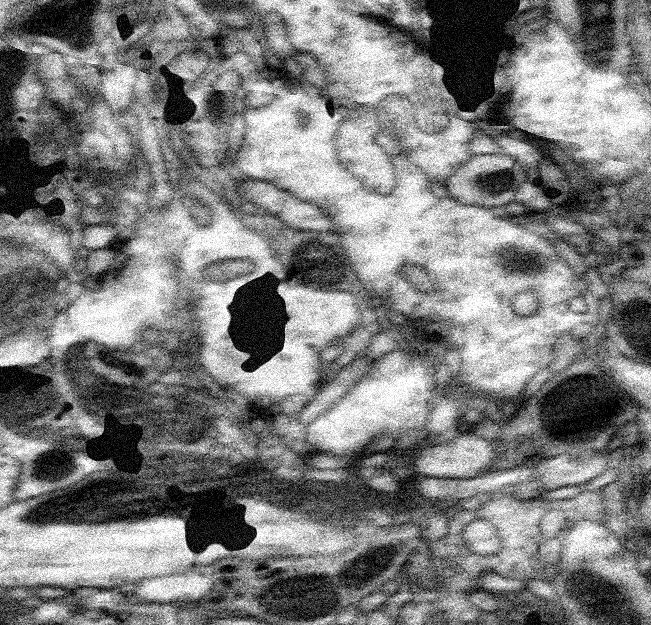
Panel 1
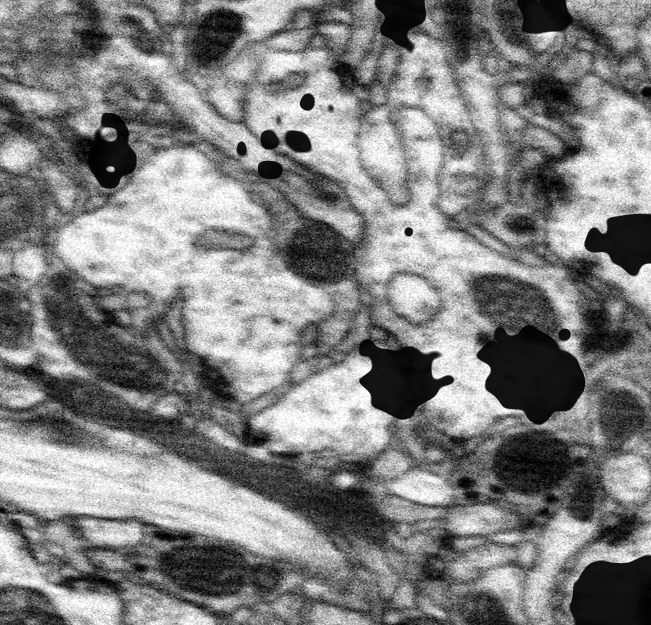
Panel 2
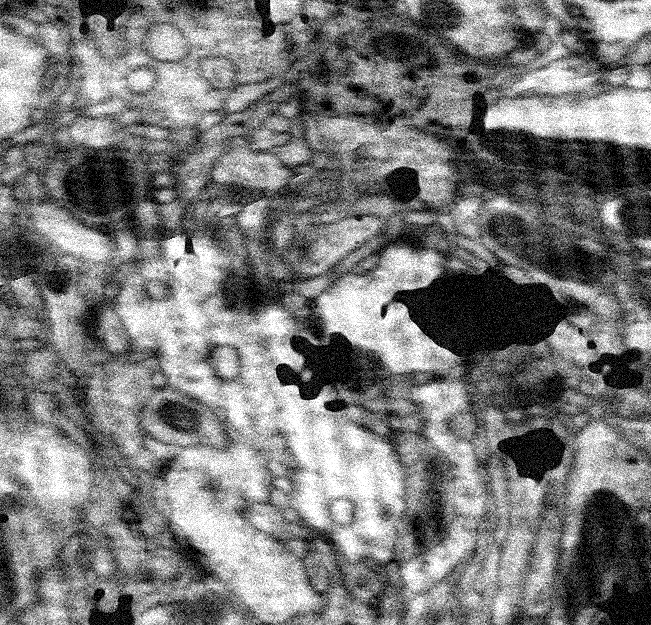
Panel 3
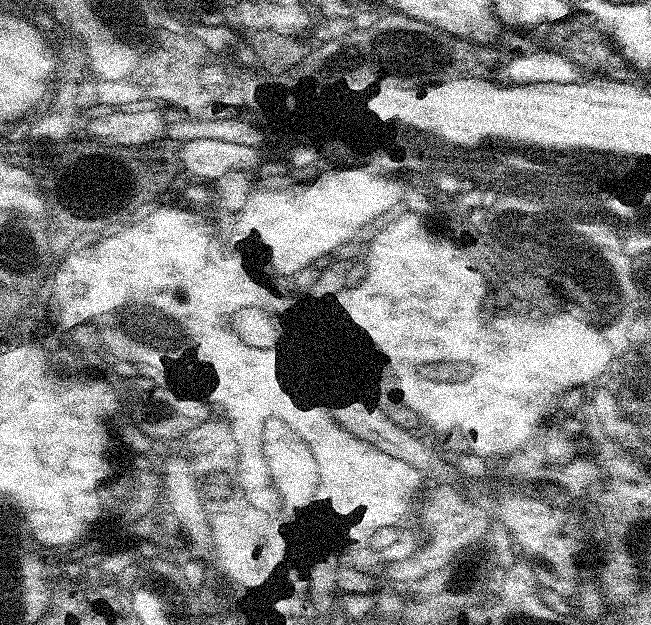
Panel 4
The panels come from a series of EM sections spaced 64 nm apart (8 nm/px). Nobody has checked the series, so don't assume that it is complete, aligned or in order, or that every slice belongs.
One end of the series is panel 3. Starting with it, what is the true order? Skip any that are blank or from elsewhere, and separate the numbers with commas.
3, 1, 4, 2

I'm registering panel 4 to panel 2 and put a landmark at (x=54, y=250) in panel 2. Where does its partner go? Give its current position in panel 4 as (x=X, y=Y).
(x=614, y=346)

